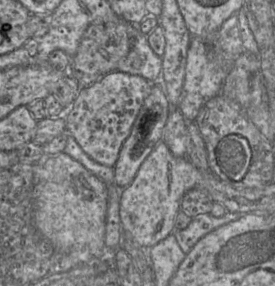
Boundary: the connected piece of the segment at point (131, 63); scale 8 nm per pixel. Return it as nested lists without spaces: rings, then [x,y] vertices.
[[[138,30],[128,55],[120,61],[117,71],[138,75],[150,83],[159,82],[162,57],[155,54],[147,41],[147,35]]]

